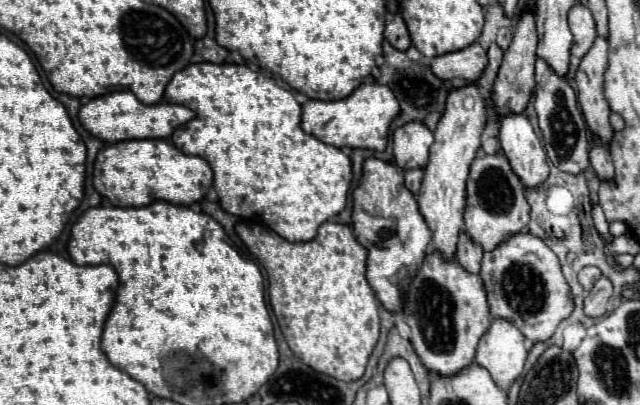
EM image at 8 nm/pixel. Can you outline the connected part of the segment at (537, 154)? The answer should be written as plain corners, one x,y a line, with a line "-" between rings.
509,114
499,128
501,148
525,188
541,186
549,176
547,154
525,114

